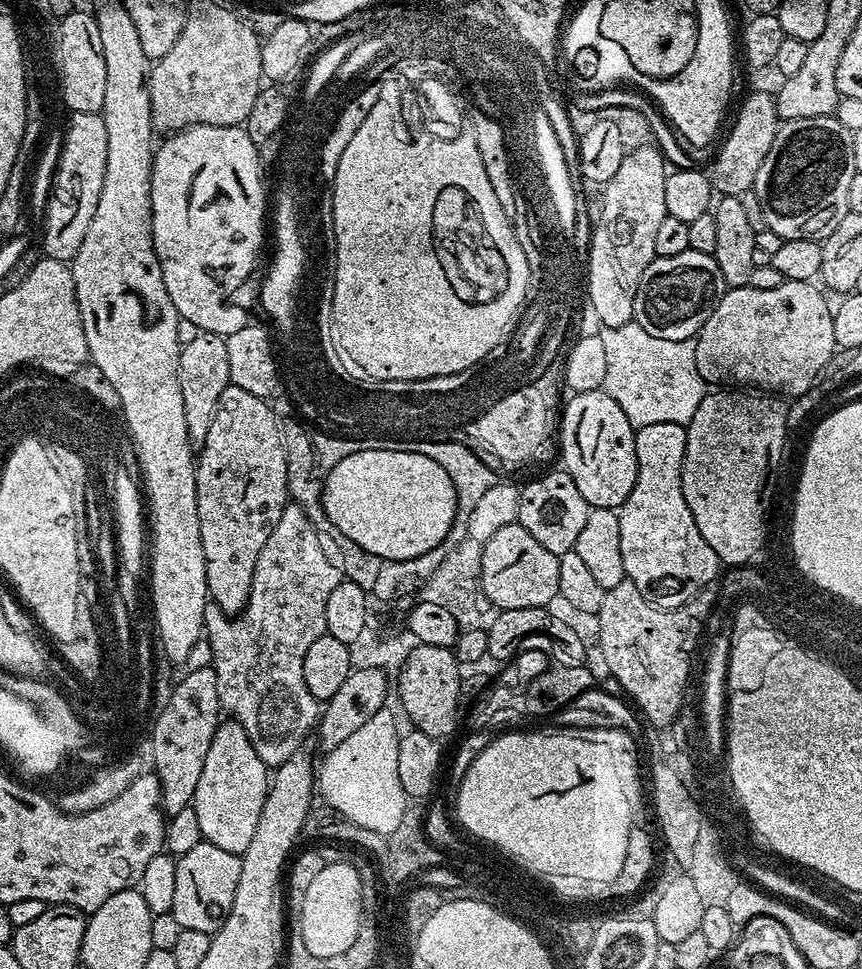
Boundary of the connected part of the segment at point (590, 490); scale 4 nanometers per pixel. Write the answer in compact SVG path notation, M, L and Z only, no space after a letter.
M578 392L571 397L572 401L565 403L560 417L558 429L558 456L564 459L563 471L574 478L574 486L582 498L586 498L589 509L594 508L615 508L619 510L626 502L630 490L634 490L634 482L638 474L638 458L636 457L636 428L622 414L622 406L614 402L607 392Z

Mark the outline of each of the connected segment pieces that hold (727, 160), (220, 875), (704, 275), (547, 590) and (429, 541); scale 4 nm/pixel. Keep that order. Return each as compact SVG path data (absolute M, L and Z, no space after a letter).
M754 92L743 102L712 168L710 167L712 187L721 197L741 197L744 192L755 187L758 169L769 153L779 125L775 97L770 92Z
M201 842L190 854L179 857L174 878L174 918L186 930L202 930L214 934L224 924L224 919L234 906L234 894L238 891L238 878L242 874L240 856L219 846Z
M691 250L670 258L657 256L650 266L646 266L638 282L632 319L635 324L642 326L642 330L646 330L646 334L654 334L654 338L690 340L699 333L706 318L710 318L725 291L722 270L718 270L715 256Z
M519 522L502 526L494 536L483 544L481 554L481 586L486 598L496 608L503 610L522 610L523 608L548 608L551 600L557 599L558 562L555 556L530 530L523 528Z
M362 450L343 457L325 476L322 499L330 523L381 561L416 560L453 531L456 487L438 462L423 454Z

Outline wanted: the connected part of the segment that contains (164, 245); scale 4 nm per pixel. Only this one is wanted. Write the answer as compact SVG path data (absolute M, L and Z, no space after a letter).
M196 124L167 137L164 145L155 149L152 158L152 241L158 262L162 266L162 282L166 282L166 294L178 310L182 319L190 319L202 332L213 332L222 337L238 334L238 330L250 323L248 312L240 304L228 300L244 284L244 279L256 268L260 247L264 244L264 176L260 173L260 152L258 145L248 137L243 127L223 128Z

